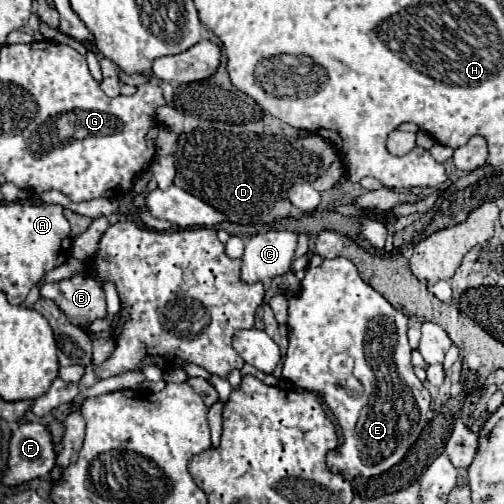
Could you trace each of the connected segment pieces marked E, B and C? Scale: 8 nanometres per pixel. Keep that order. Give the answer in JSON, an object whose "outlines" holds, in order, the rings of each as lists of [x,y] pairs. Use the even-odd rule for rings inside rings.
{"outlines":[[[[343,256],[323,260],[319,268],[309,266],[305,270],[305,278],[299,282],[299,288],[295,292],[283,288],[281,296],[285,296],[289,304],[287,328],[291,334],[283,362],[283,378],[291,380],[303,390],[317,392],[317,396],[321,396],[321,400],[329,406],[343,430],[343,444],[329,452],[327,468],[335,474],[345,476],[347,480],[353,480],[357,476],[371,478],[387,472],[401,462],[401,458],[419,438],[423,426],[427,424],[429,412],[429,392],[413,374],[411,346],[407,340],[409,318],[401,310],[393,308],[377,290],[365,284],[353,262]],[[339,352],[345,352],[355,360],[353,376],[357,378],[361,388],[349,388],[345,380],[335,378],[329,372],[329,358]]],[[[77,274],[69,280],[45,284],[41,296],[51,298],[65,312],[67,320],[83,330],[107,312],[105,292],[91,274]]],[[[269,230],[251,236],[245,244],[241,278],[245,282],[259,282],[285,274],[291,268],[295,248],[297,234],[289,230]]]]}

